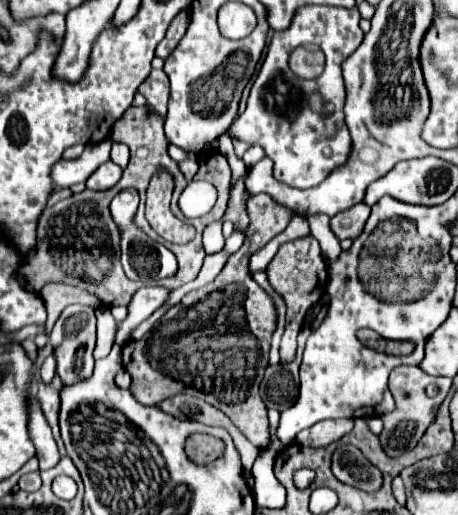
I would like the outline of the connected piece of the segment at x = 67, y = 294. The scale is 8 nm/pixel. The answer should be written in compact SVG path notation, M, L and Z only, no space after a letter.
M57 283L45 285L43 291L41 291L41 299L43 299L43 303L45 303L45 307L47 307L47 315L49 315L46 321L47 336L49 336L52 331L55 319L59 317L59 313L61 313L67 305L71 305L71 303L93 305L93 297L91 297L91 295L83 293L83 291L77 289L77 287L67 287L67 285L57 285Z

